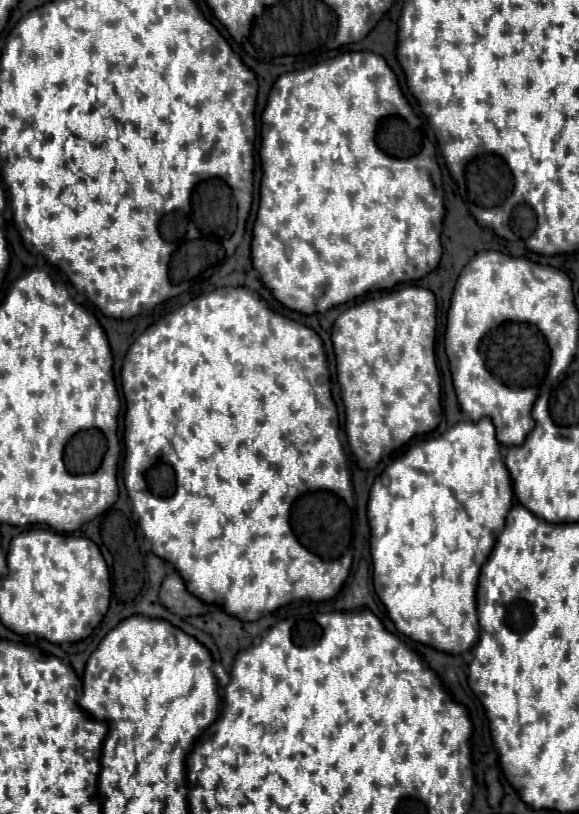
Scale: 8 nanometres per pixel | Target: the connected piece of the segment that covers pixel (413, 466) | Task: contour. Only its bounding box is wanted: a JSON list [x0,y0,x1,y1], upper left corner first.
[368,417,512,653]

